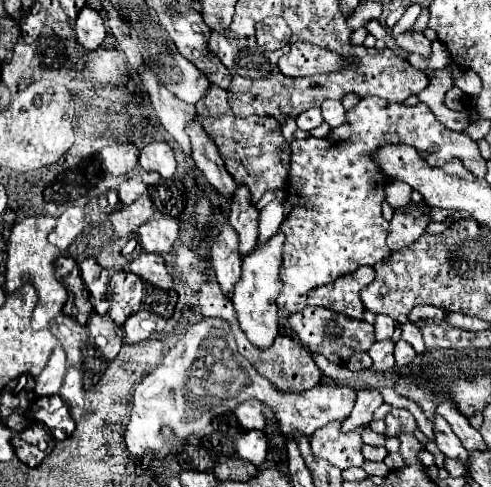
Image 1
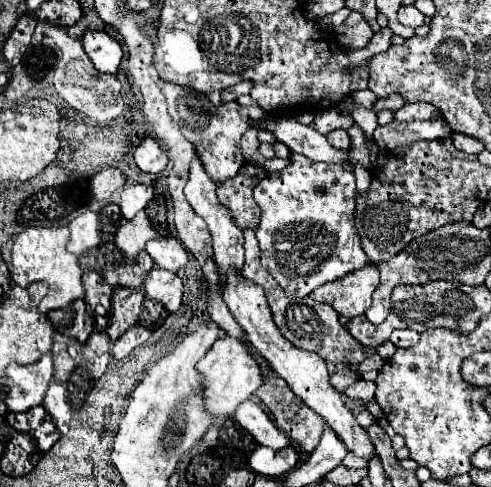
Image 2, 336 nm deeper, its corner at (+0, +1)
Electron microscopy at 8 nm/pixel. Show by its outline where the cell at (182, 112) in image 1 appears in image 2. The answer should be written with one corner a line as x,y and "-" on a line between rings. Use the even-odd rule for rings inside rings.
194,158
192,166
190,166
190,180
184,186
184,194
186,194
188,202
190,202
190,206
194,208
194,212
198,216
202,216
204,222
208,224
208,230
210,230
210,236
212,236
212,244
214,244
214,260
216,260
216,266
222,272
222,276
228,276
228,270
240,272
242,264
244,264
242,230
238,230
238,226
234,226
234,220
230,218
230,212
218,202
216,186
214,186
214,182
210,182
200,158

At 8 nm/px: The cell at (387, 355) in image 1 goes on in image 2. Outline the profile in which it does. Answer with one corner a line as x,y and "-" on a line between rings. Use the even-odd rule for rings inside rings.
358,380
354,386
350,386
344,394
352,400
360,400
362,404
368,404
374,398
374,390
376,390
376,382
366,382
366,380

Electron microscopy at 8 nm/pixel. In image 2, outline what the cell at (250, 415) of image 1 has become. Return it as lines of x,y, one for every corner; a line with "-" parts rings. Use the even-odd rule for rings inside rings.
244,402
240,408
238,408
238,414
236,414
236,422
246,430
250,432
258,444
262,446
268,446
272,450
280,450
280,448
286,448
292,444
292,440
270,420
270,416
266,414
266,410
256,404
256,402

